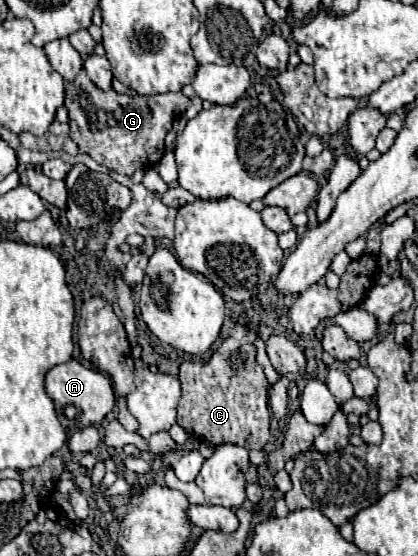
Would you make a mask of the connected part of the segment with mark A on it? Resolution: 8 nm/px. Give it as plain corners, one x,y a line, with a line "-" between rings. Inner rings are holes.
74,358
48,370
46,392
54,400
58,420
66,430
76,430
76,428
86,428
86,426
100,424
106,418
106,414
112,412
112,408
116,404
110,380
102,372
82,366

